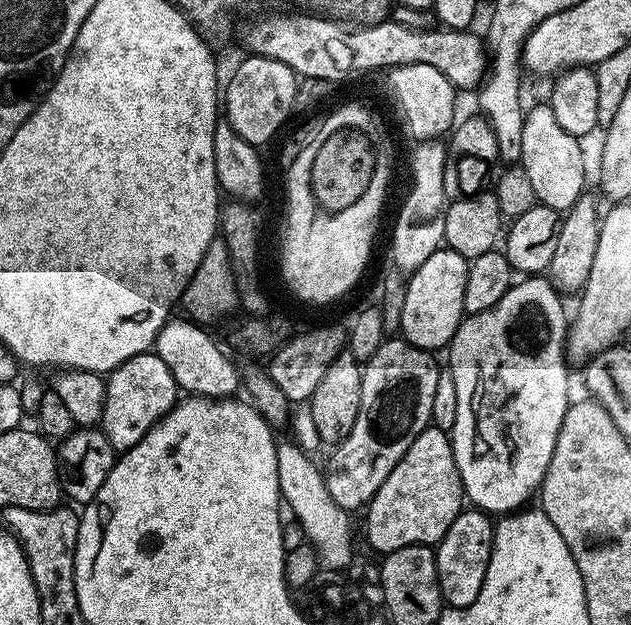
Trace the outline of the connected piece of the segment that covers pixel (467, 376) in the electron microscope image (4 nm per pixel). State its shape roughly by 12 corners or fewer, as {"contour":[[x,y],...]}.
{"contour":[[550,279],[451,339],[466,499],[522,509],[569,407]]}

